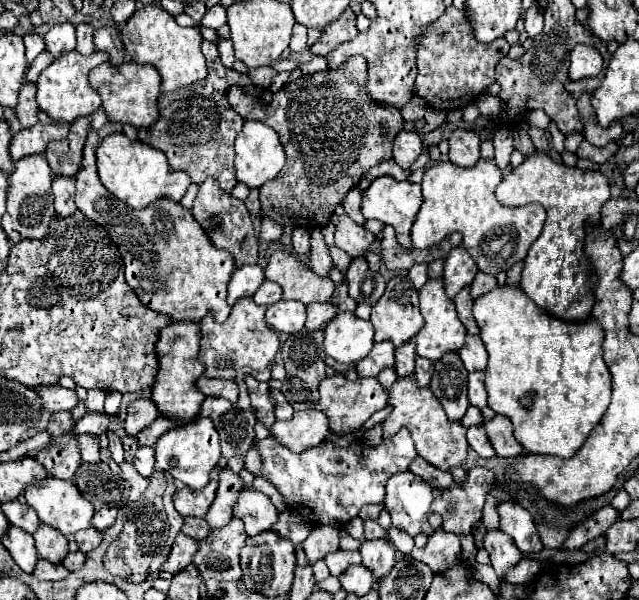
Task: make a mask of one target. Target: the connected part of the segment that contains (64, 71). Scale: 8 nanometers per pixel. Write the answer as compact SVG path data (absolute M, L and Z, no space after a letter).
M71 51L67 53L67 57L59 57L59 61L53 61L45 71L41 71L37 79L39 109L45 111L53 121L65 121L65 123L73 123L77 117L89 117L91 113L95 113L101 101L99 93L91 89L89 71L103 61L107 61L107 53L101 51L95 51L91 55L81 55L79 51Z

